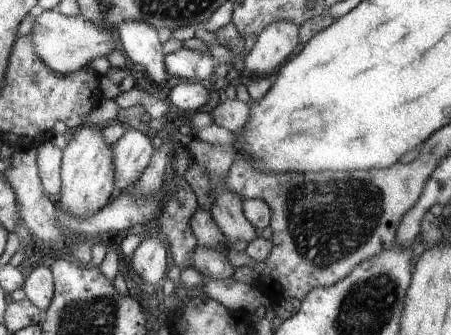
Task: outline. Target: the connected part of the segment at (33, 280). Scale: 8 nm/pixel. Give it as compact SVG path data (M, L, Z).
M46 266L34 268L23 288L27 300L45 312L50 307L55 290L51 269Z

